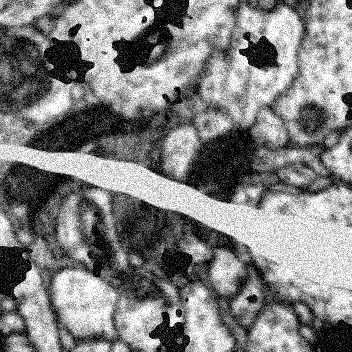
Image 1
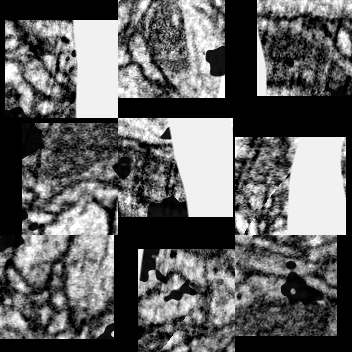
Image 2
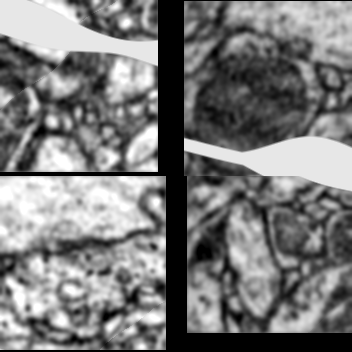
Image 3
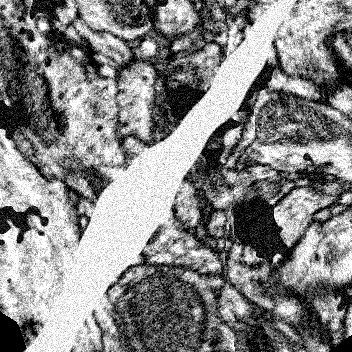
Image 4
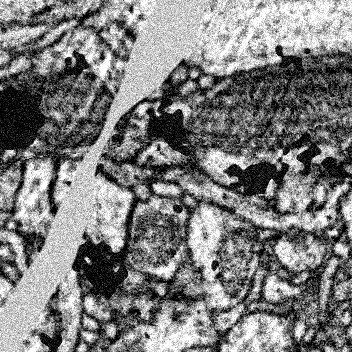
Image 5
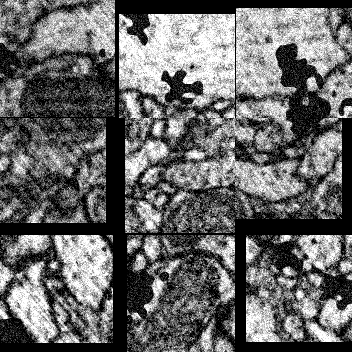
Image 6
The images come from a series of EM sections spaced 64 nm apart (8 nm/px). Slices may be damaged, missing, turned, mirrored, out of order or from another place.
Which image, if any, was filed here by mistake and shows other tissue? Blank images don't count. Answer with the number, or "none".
1

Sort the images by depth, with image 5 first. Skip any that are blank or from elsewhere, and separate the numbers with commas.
5, 2, 4, 3, 6

